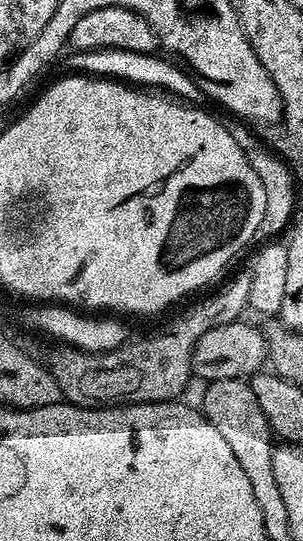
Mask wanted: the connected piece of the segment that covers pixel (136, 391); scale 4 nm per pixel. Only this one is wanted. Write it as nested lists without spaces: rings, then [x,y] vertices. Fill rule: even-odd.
[[[243,270],[232,280],[224,279],[212,296],[189,305],[164,332],[159,332],[148,340],[132,339],[111,352],[83,352],[79,348],[55,346],[51,352],[49,367],[57,386],[63,392],[63,400],[69,404],[76,404],[79,408],[117,408],[125,404],[152,404],[182,397],[181,394],[186,390],[187,383],[193,380],[191,355],[197,346],[197,338],[201,338],[201,334],[206,334],[217,326],[225,326],[240,319],[244,315],[243,311],[245,313],[248,311],[250,277],[250,271]]]

